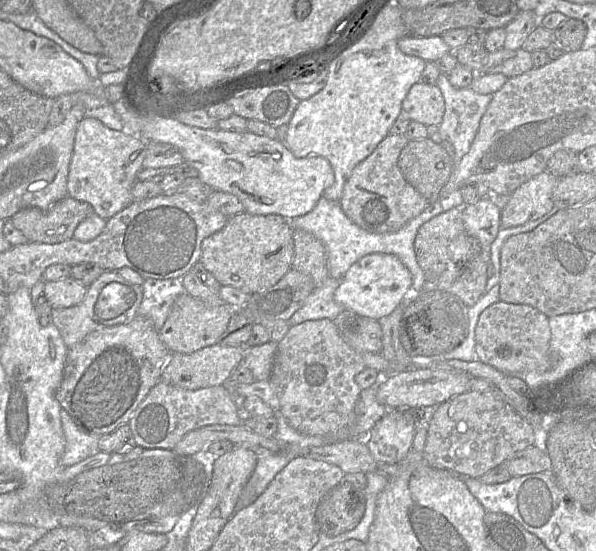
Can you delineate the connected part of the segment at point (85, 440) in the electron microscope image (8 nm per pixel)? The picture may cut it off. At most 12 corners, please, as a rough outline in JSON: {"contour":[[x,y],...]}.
{"contour":[[61,407],[69,467],[96,454],[100,436],[80,430]]}

